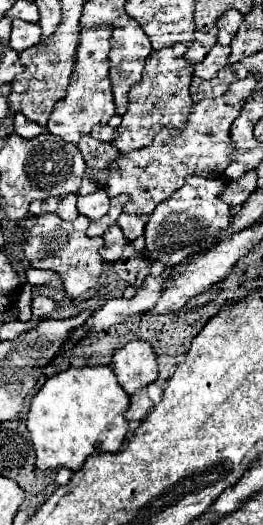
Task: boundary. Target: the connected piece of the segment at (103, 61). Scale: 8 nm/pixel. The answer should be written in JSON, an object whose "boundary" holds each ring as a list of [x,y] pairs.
{"boundary":[[[97,27],[97,29],[81,29],[81,43],[77,49],[77,63],[71,75],[71,83],[67,89],[67,97],[55,105],[47,129],[51,135],[57,135],[69,143],[79,143],[83,135],[91,131],[95,125],[105,125],[109,117],[115,115],[113,93],[109,83],[109,39],[111,27]]]}

